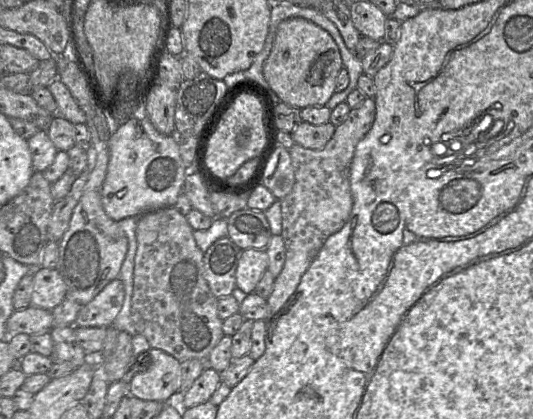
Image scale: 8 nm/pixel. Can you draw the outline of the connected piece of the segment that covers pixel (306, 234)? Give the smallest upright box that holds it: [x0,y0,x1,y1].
[267,97,375,318]

